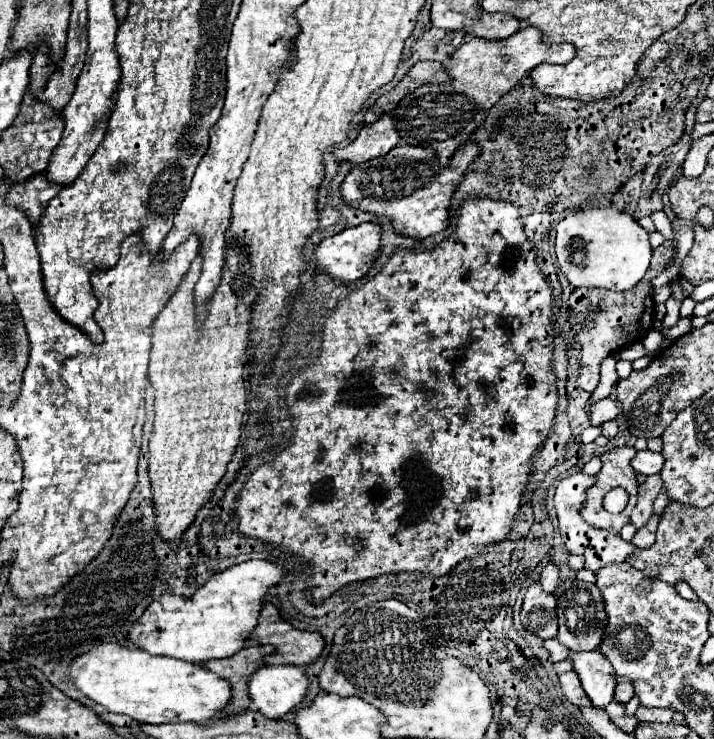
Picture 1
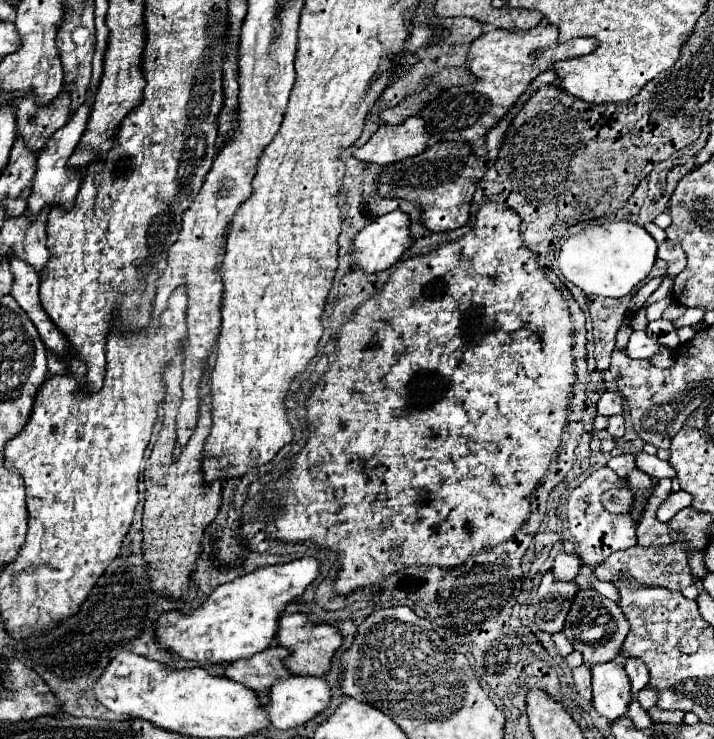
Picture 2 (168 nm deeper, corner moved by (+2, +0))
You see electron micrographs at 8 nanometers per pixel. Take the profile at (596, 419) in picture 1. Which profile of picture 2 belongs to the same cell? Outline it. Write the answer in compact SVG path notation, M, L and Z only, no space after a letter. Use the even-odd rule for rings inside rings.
M604 392L602 398L598 400L598 414L602 416L614 416L614 414L622 414L624 412L624 402L622 396L616 392Z

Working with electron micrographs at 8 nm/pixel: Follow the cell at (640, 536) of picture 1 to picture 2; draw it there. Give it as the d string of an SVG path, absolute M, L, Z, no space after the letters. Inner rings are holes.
M684 490L674 492L674 494L660 506L660 510L658 510L658 520L668 522L668 520L672 520L682 508L686 508L686 506L690 506L690 504L692 504L692 496L690 496L690 494L686 494Z

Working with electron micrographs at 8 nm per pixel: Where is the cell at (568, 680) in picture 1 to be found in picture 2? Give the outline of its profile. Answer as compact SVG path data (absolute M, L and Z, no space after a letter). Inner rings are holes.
M582 664L578 668L574 668L574 682L576 682L576 690L584 700L592 700L592 674L590 674L590 666Z

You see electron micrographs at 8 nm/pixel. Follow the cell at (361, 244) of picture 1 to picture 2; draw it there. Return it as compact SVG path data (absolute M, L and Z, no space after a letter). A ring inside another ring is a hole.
M394 210L386 216L372 220L360 234L356 234L352 266L354 270L364 270L364 272L386 270L402 258L402 254L412 246L412 242L414 242L414 236L410 232L410 216L402 210Z

